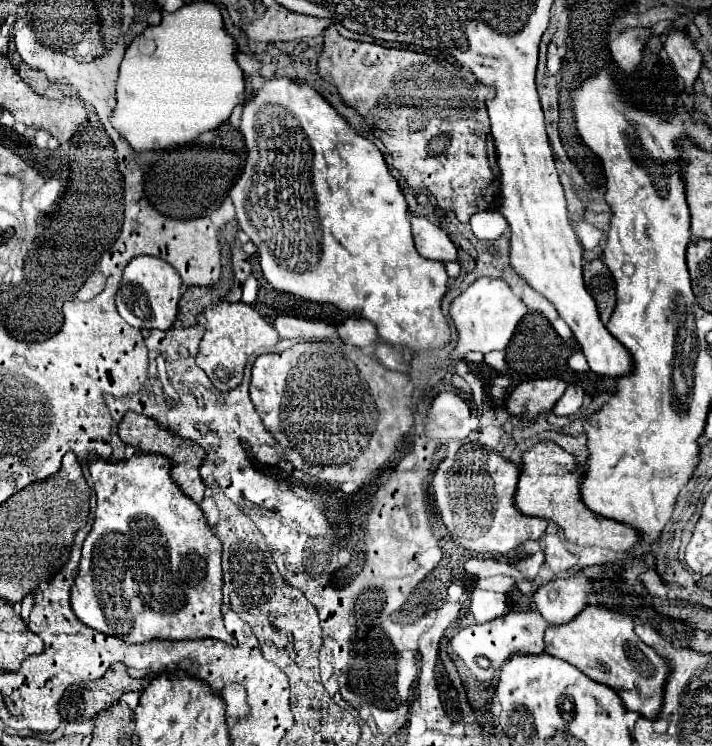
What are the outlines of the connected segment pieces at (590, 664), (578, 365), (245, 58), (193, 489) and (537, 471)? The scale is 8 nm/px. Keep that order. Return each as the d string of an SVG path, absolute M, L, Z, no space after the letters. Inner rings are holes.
M586 604L582 614L570 622L562 626L548 626L544 644L550 656L566 660L592 680L616 690L628 710L636 710L646 718L656 718L658 708L662 706L668 664L634 634L632 616Z
M574 352L572 356L568 359L568 365L575 371L587 372L589 371L589 366L585 356L582 352Z
M238 52L238 54L236 54L236 60L238 60L238 66L240 66L246 74L252 74L252 72L260 70L260 62L258 62L258 60L252 60L248 54Z
M126 412L120 426L118 426L118 436L122 438L124 444L128 446L134 446L134 448L140 448L140 450L150 450L150 452L156 452L156 454L164 454L168 458L172 458L172 478L176 480L176 484L182 488L184 494L188 494L196 504L202 502L204 498L204 482L200 478L200 466L206 458L206 452L202 446L198 446L194 440L186 440L186 438L180 438L176 434L172 434L170 430L166 428L160 428L158 422L154 422L152 418L146 418L142 414L136 414L136 412Z
M540 442L522 454L522 462L524 468L516 490L516 506L522 514L556 522L564 530L566 540L578 546L600 546L600 548L610 548L614 552L630 552L636 548L636 544L642 542L642 534L636 528L604 518L586 508L580 494L580 484L586 466L578 464L574 456L562 450L558 444Z

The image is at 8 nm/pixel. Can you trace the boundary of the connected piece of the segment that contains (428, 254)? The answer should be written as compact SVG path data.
M412 218L412 234L414 234L414 244L416 250L430 260L456 260L458 250L446 236L446 232L438 226L434 226L428 218Z

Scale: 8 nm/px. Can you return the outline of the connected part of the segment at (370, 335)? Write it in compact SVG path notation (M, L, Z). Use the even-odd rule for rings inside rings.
M348 318L344 324L338 326L338 334L346 344L354 344L358 348L368 346L372 340L378 338L374 324L366 318Z

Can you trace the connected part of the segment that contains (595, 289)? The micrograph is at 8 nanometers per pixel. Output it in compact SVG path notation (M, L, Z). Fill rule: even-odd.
M600 258L586 262L584 264L584 282L586 282L588 292L594 296L596 304L598 304L602 322L606 324L616 306L616 284L614 284L614 278L612 278L608 266Z

